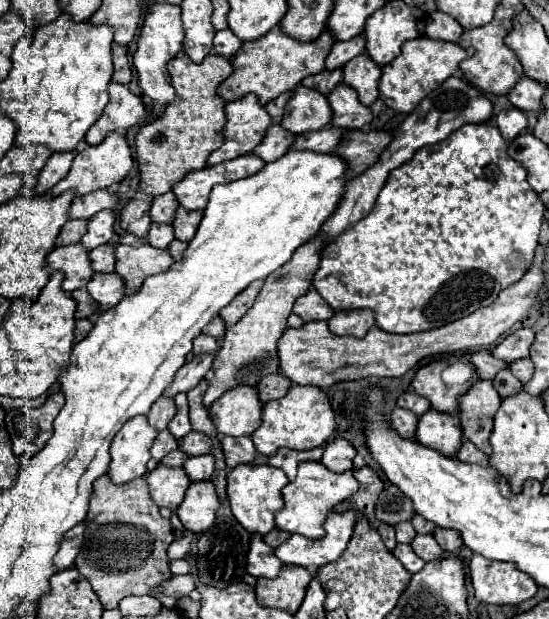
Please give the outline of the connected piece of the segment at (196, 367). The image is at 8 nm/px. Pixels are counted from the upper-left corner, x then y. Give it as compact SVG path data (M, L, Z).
M205 354L205 356L195 356L191 362L183 364L177 374L175 374L175 380L171 382L171 386L163 392L163 396L167 398L175 398L179 392L189 392L193 390L201 378L205 376L205 372L211 368L211 362L213 362L215 354Z

